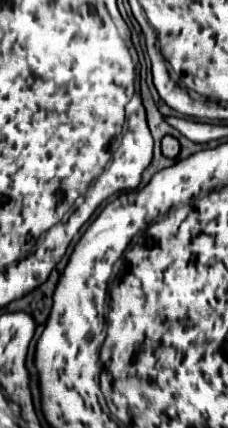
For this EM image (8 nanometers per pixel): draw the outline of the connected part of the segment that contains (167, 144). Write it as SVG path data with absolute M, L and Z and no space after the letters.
M166 135L166 137L162 139L162 153L164 153L166 157L170 157L170 159L178 157L178 153L180 153L180 143L178 143L178 139Z

